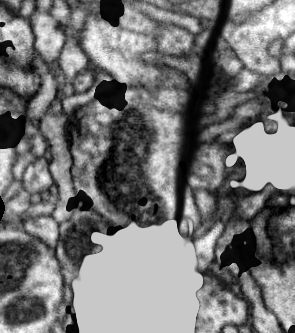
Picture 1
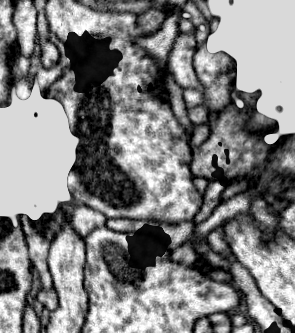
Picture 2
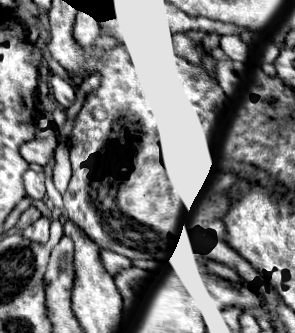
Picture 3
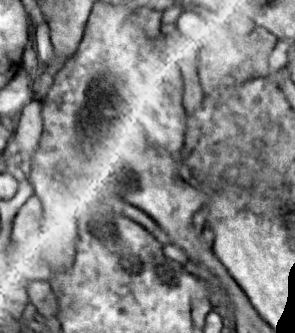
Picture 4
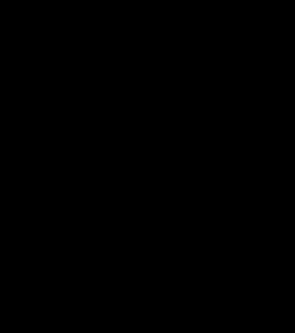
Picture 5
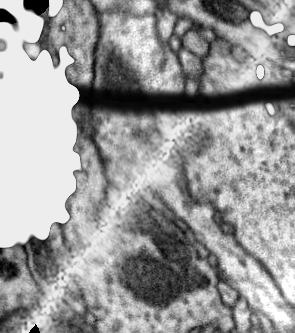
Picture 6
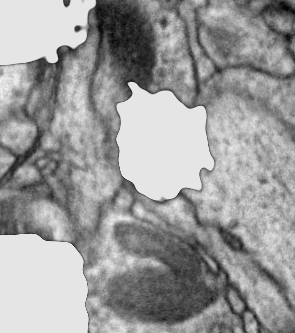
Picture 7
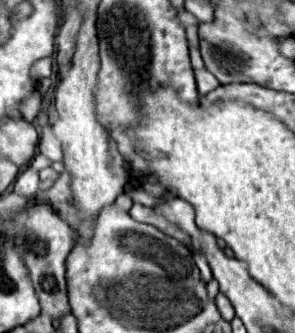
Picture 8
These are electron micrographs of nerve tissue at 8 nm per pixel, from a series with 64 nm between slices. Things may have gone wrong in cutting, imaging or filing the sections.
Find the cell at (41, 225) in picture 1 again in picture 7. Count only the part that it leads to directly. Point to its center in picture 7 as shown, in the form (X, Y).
(25, 174)

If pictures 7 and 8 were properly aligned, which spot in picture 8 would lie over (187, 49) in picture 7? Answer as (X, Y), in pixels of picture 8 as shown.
(187, 61)

